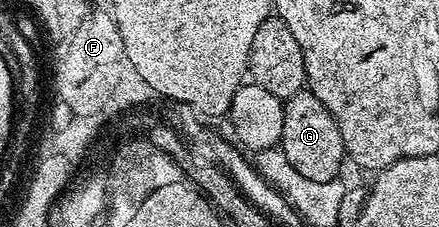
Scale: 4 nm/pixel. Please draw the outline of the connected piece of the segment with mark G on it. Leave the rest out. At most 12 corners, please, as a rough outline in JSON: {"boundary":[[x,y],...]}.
{"boundary":[[311,91],[283,102],[278,148],[298,175],[337,180],[346,157]]}

